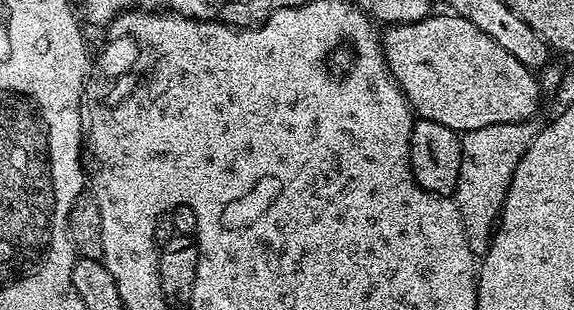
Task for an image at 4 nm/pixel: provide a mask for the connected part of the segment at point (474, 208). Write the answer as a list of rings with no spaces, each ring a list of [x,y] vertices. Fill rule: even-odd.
[[[492,124],[491,127],[477,128],[462,136],[463,162],[460,163],[459,183],[456,184],[453,198],[459,207],[464,233],[475,255],[488,249],[501,209],[505,205],[515,167],[526,154],[523,149],[505,149],[509,133],[521,133],[521,129],[501,129],[499,124]]]

